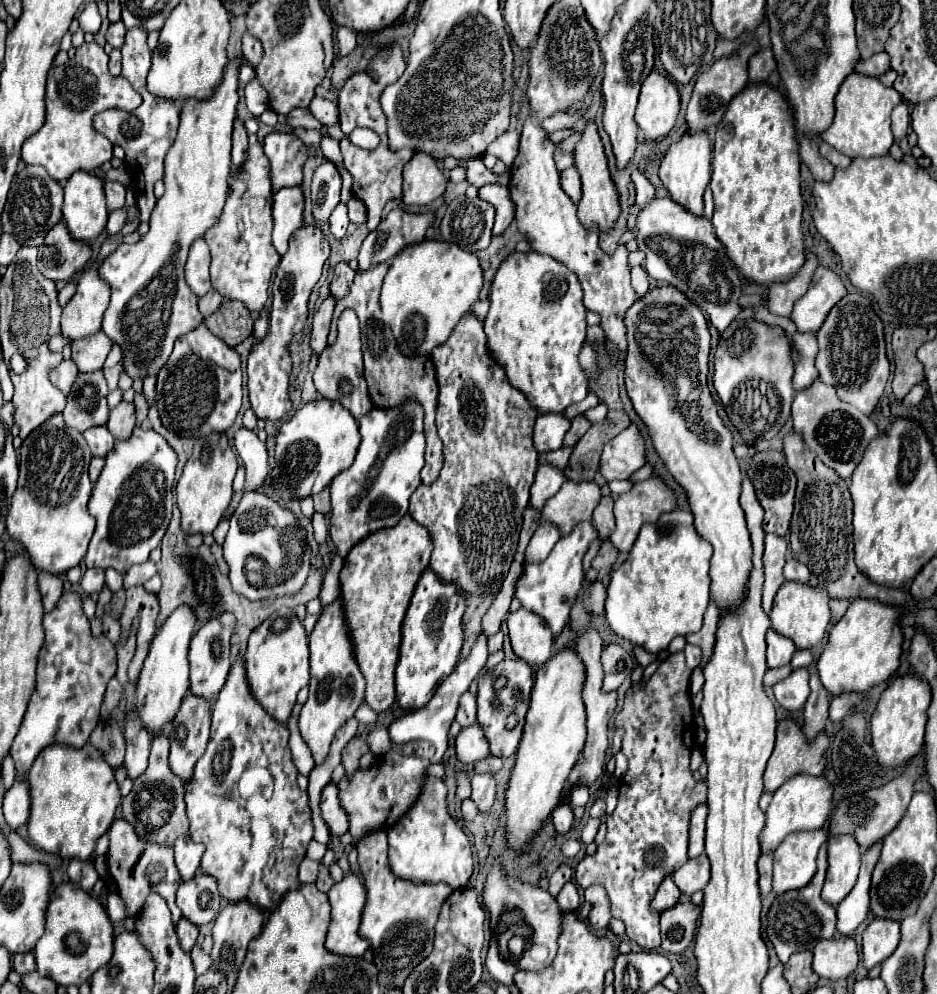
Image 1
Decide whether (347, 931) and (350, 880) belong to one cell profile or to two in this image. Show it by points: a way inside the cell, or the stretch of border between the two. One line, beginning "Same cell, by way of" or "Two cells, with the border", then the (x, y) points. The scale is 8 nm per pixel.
Same cell, by way of (351, 924)

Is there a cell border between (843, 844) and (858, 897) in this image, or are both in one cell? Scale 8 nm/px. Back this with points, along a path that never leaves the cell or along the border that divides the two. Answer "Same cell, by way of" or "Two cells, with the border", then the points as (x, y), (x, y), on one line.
Two cells, with the border (836, 907), (839, 902), (845, 899), (845, 896), (851, 892), (856, 884), (862, 851)

